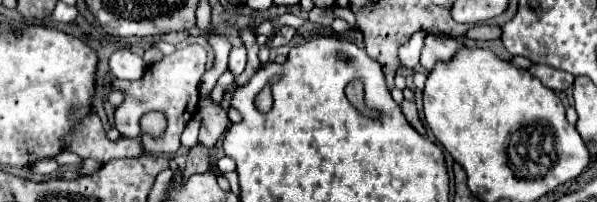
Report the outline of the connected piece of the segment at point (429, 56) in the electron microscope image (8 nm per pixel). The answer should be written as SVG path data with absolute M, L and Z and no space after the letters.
M429 34L425 38L425 46L421 50L421 66L425 70L431 70L437 60L449 60L449 58L453 58L455 52L461 46L463 44L459 40L455 40L455 38L441 36L441 34Z

